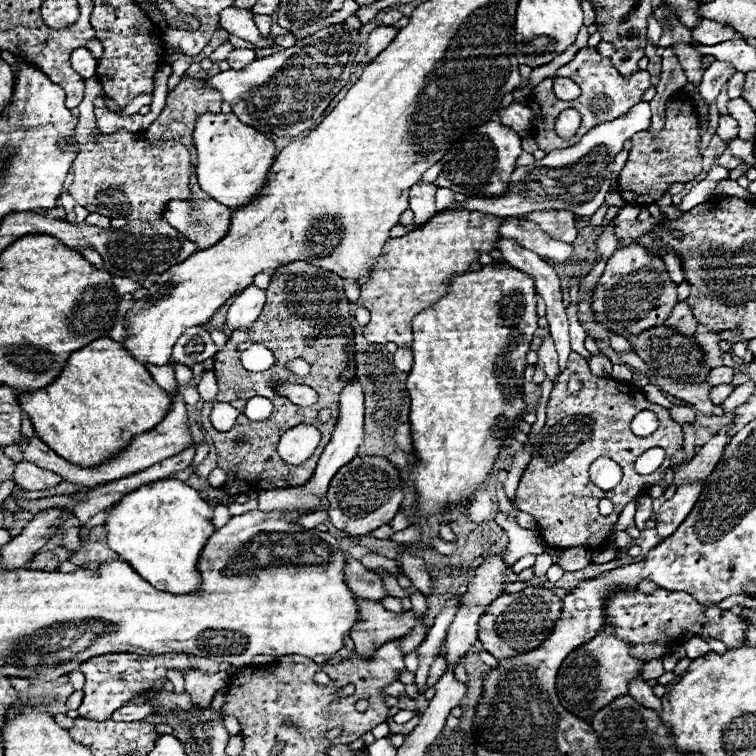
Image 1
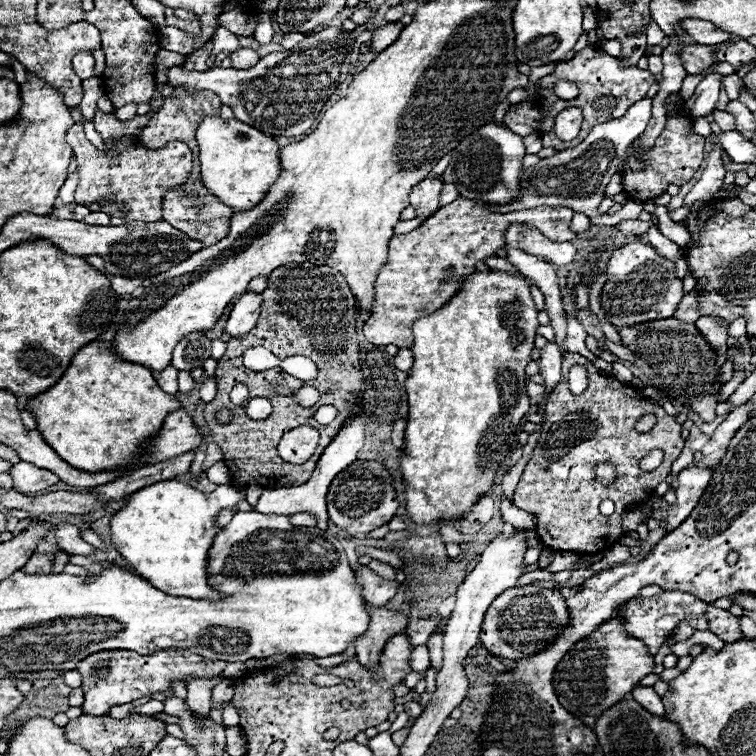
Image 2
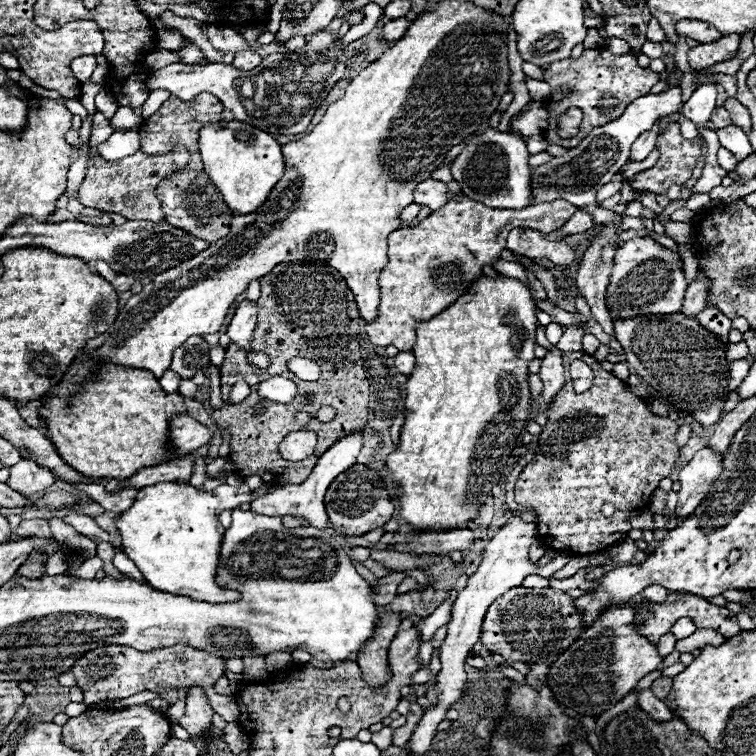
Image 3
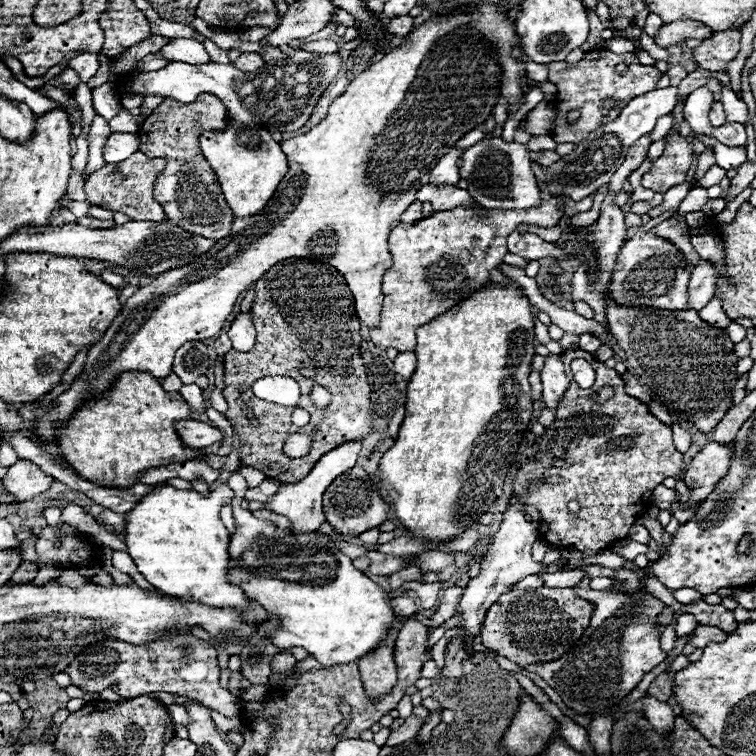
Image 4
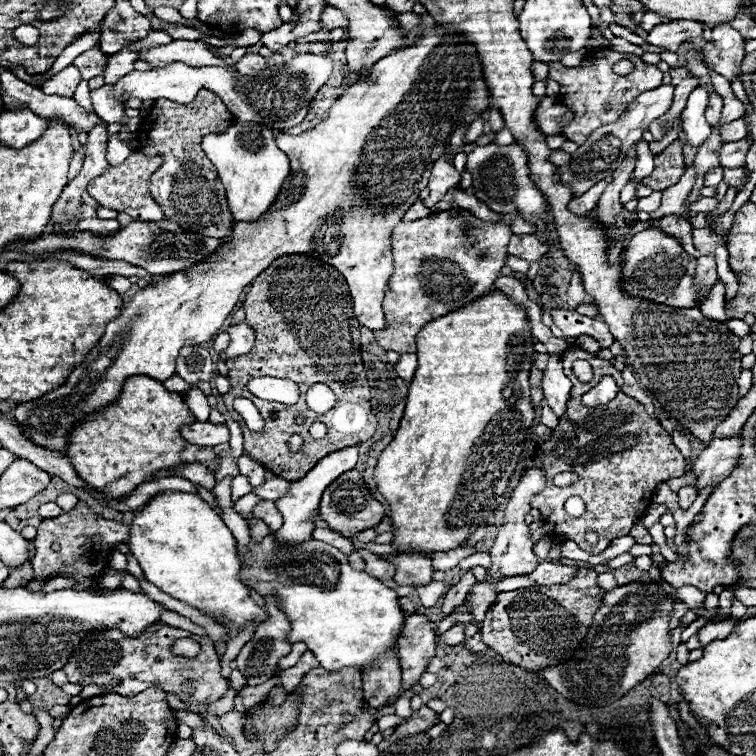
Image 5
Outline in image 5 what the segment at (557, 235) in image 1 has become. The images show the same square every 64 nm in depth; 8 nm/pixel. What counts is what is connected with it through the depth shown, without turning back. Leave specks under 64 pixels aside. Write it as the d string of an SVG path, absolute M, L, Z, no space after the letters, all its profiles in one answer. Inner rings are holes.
M608 176L608 178L600 180L600 182L596 182L588 192L584 192L582 196L576 196L576 198L568 204L568 208L570 208L572 212L576 212L576 214L588 214L590 210L596 208L596 202L598 202L600 194L604 192L604 188L608 186L610 180L612 180L612 176ZM436 212L424 220L400 222L392 232L394 274L384 298L388 328L376 332L376 342L384 350L416 352L416 334L424 324L488 294L508 256L506 246L512 236L512 218L516 216L504 214L500 222L468 218L470 234L464 232L464 220L452 216L452 212Z

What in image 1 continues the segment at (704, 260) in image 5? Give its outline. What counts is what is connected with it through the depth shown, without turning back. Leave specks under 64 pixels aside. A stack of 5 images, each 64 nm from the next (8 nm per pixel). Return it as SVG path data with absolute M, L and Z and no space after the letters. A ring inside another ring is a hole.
M682 300L680 304L676 304L676 308L672 310L672 316L664 322L668 326L674 326L680 334L694 334L696 330L696 318L692 316L692 308L686 300Z

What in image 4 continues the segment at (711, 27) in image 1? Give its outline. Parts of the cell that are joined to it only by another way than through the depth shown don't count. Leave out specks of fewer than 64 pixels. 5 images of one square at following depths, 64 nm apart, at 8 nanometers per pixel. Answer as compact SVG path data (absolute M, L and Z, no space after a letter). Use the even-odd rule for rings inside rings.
M676 20L672 24L664 24L654 36L654 42L660 48L670 48L682 44L686 38L706 40L708 36L712 36L712 30L706 24L700 24L696 20Z

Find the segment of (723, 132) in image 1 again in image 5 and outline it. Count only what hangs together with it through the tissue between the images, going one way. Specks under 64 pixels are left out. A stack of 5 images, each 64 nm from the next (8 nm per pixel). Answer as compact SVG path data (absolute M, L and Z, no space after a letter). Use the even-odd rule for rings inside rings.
M712 92L708 108L706 108L706 120L710 124L716 124L720 120L720 110L722 110L722 98L716 92Z

